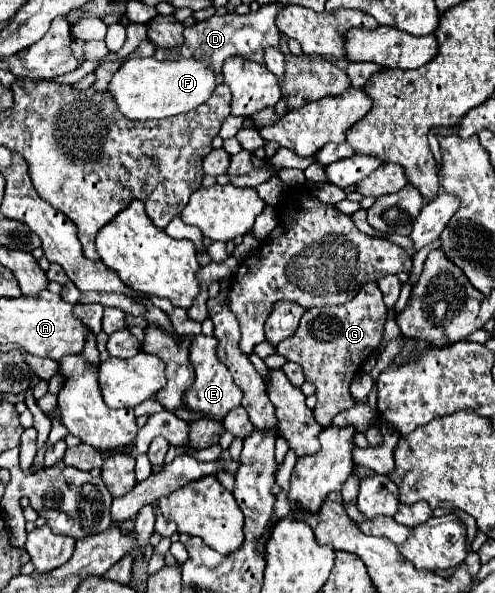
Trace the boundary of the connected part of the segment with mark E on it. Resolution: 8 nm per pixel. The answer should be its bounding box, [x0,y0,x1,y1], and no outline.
[182,335,242,421]

